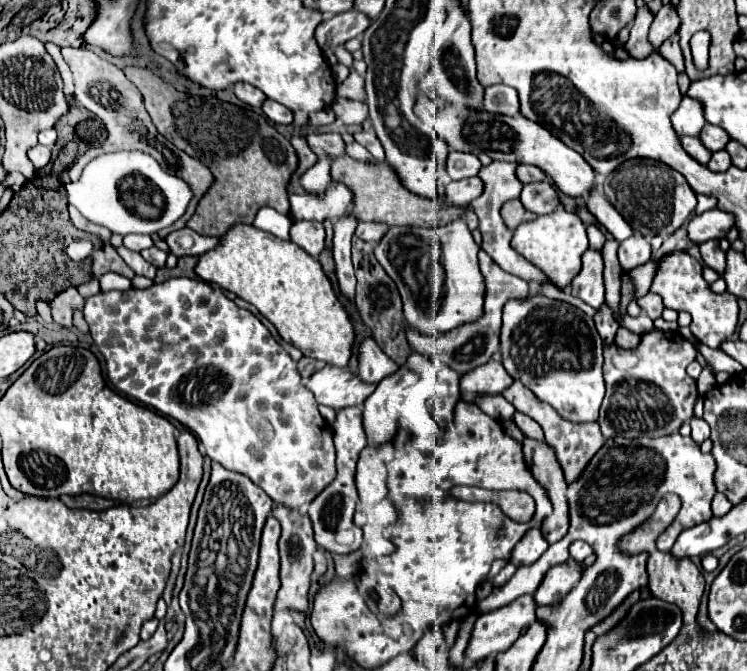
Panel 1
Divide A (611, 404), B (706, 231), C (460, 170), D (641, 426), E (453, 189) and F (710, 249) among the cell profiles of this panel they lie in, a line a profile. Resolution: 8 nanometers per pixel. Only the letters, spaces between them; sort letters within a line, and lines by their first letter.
A D
B
C
E
F

